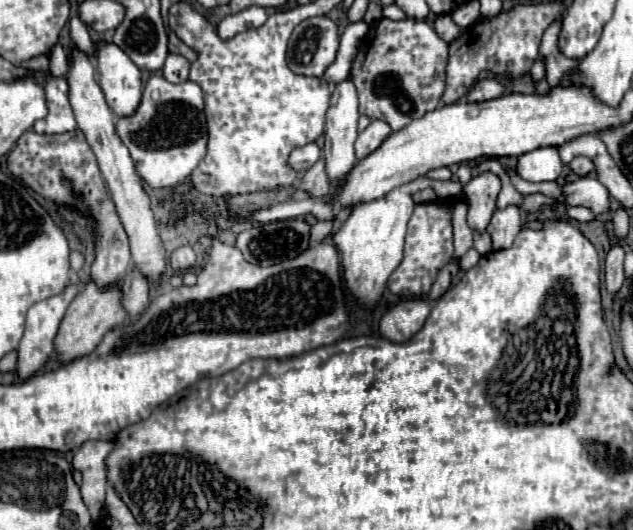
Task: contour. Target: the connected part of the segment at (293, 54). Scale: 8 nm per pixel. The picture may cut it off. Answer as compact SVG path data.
M327 16L303 20L289 38L287 64L295 74L323 76L339 48L337 24Z

